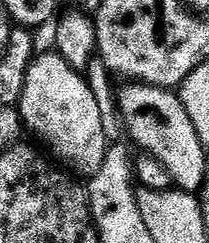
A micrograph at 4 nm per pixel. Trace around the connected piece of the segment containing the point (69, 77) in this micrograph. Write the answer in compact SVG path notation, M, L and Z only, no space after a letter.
M56 53L49 54L35 54L30 62L22 100L17 106L18 112L26 123L27 132L31 136L34 134L39 144L46 143L45 150L63 168L78 177L93 177L100 173L100 165L104 165L108 150L106 131L102 128L102 107L93 89L86 84L87 76L74 71L64 57Z

